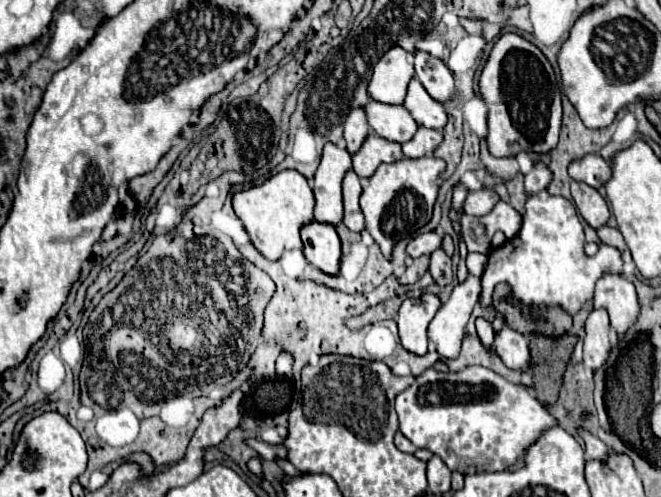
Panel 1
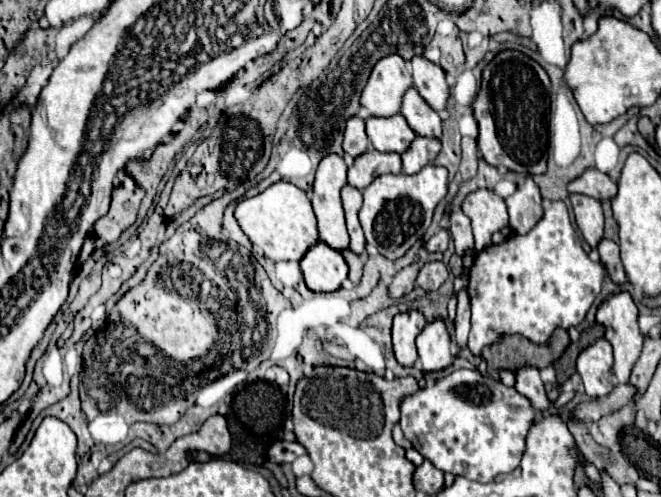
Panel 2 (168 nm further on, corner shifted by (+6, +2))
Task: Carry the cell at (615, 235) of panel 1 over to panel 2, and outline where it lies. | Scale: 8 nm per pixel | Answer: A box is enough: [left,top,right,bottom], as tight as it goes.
[598,239,626,285]

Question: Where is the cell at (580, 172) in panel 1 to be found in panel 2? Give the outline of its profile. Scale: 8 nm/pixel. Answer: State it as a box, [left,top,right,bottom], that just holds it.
[568,169,618,201]

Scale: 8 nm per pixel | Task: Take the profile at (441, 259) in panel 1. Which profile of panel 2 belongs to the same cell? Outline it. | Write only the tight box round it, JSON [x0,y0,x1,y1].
[416,261,448,291]

